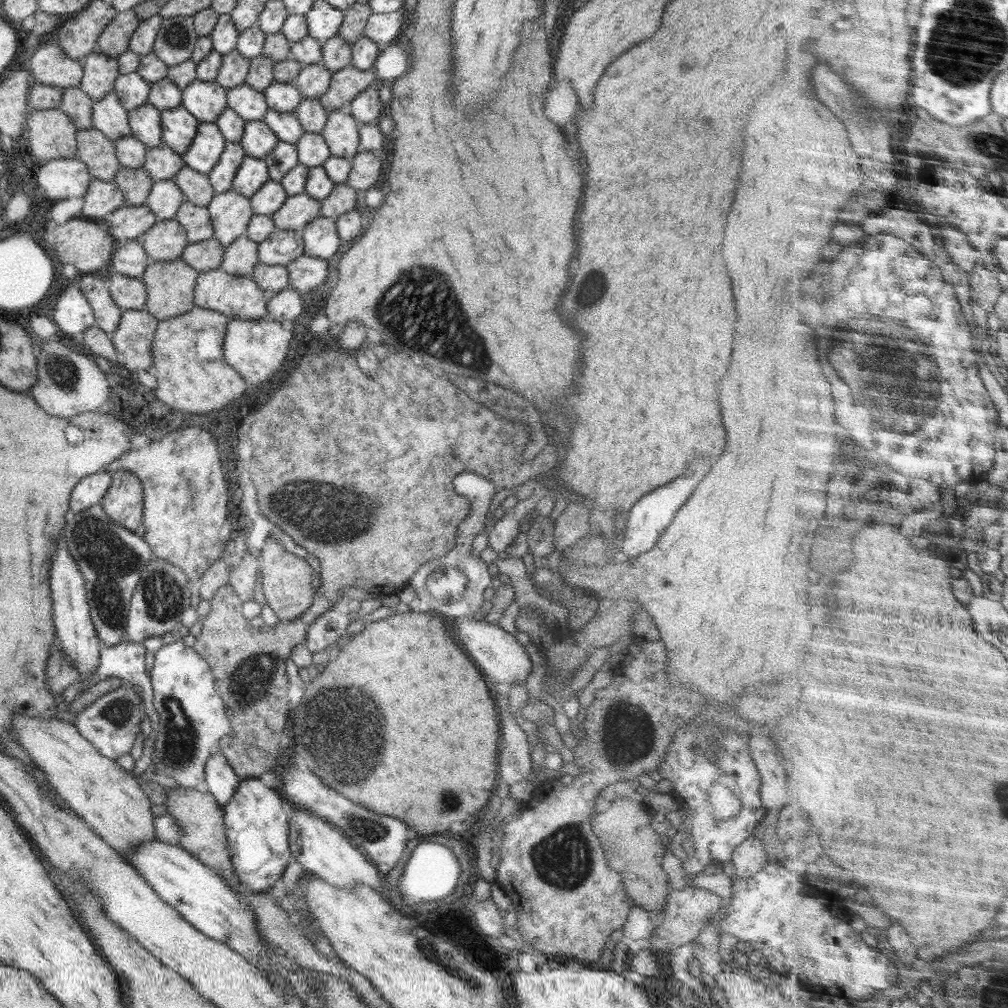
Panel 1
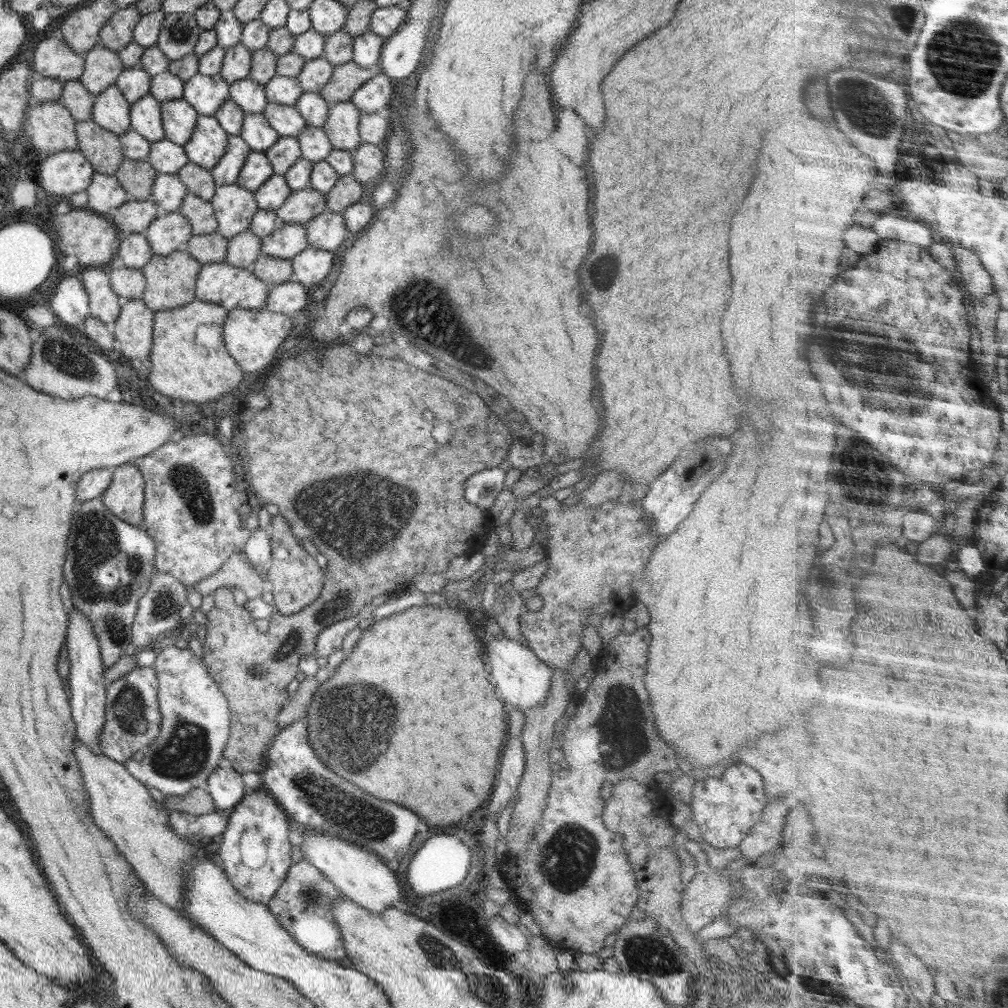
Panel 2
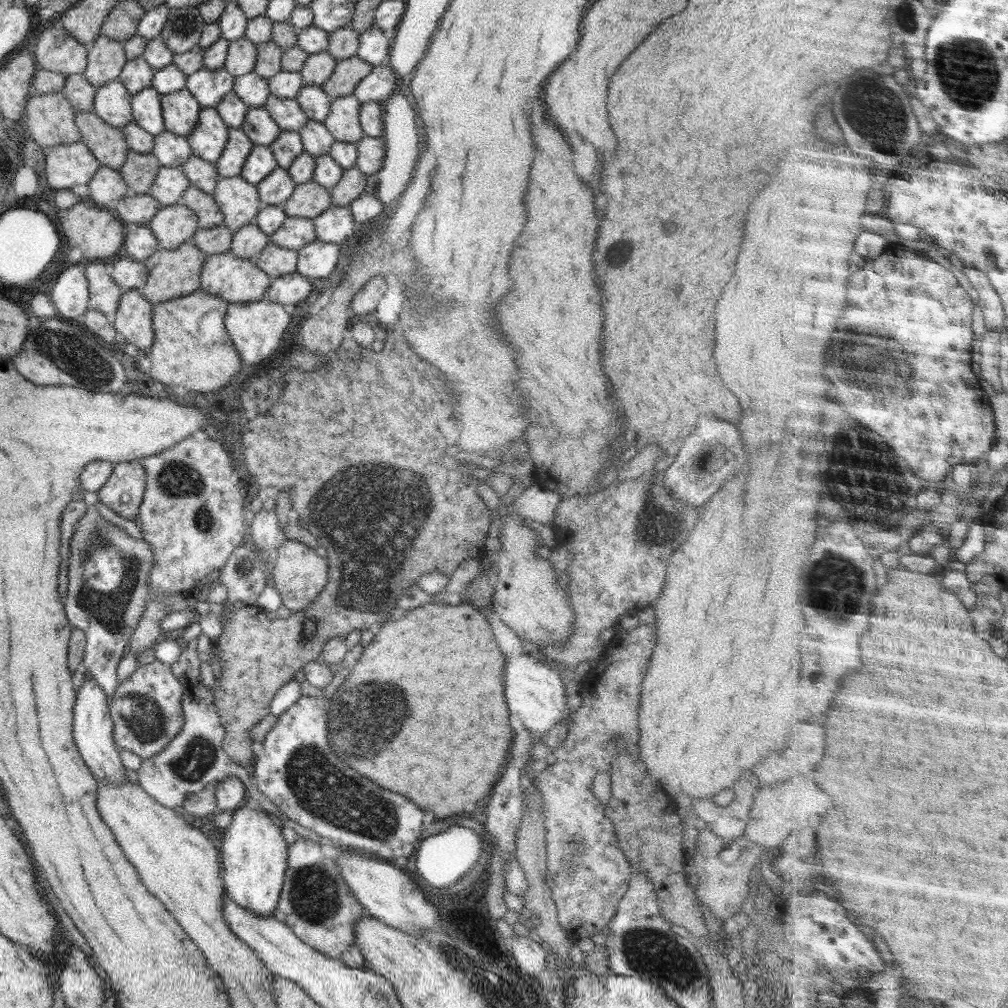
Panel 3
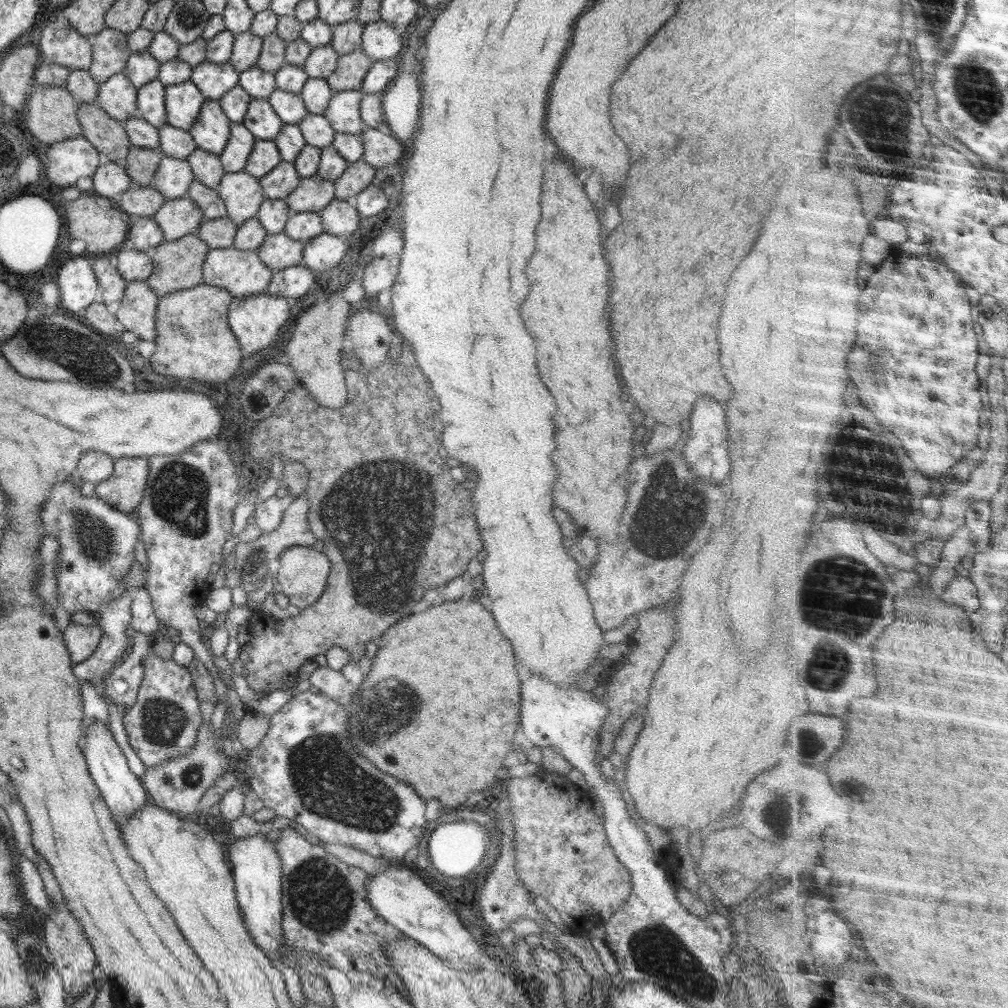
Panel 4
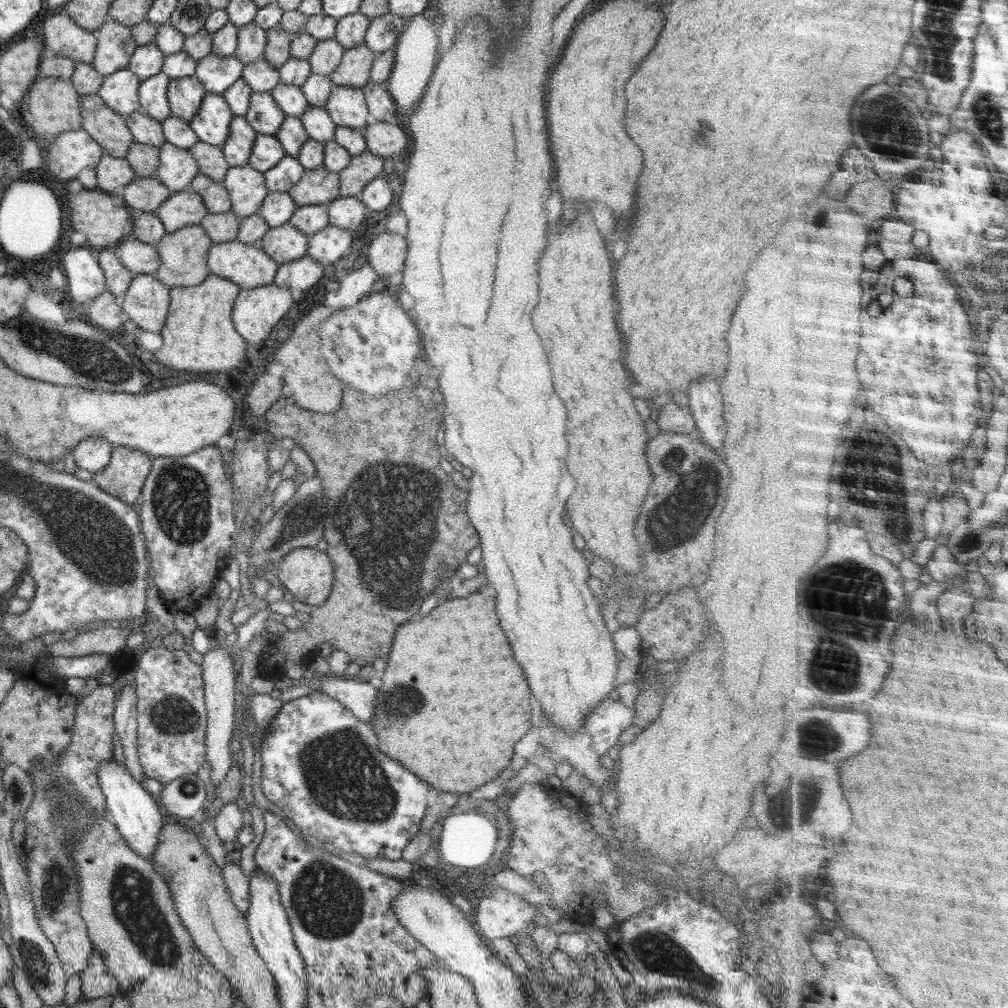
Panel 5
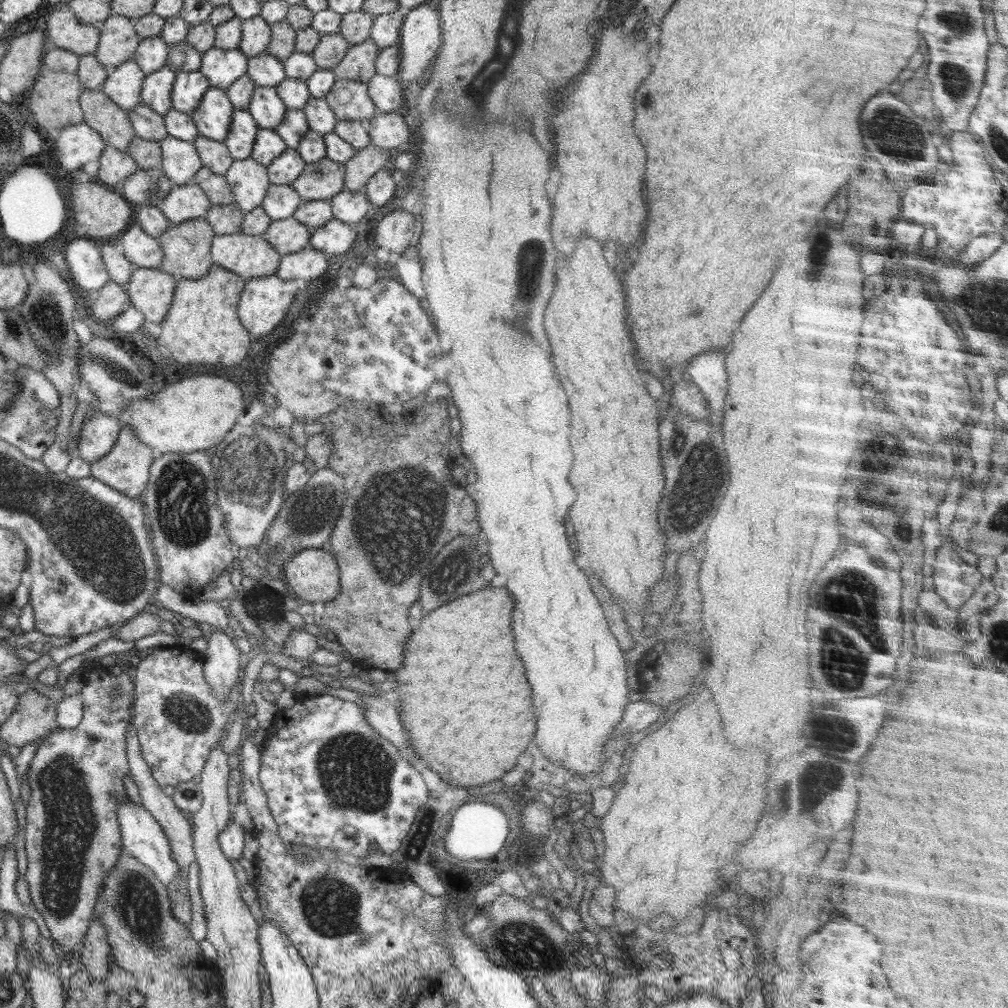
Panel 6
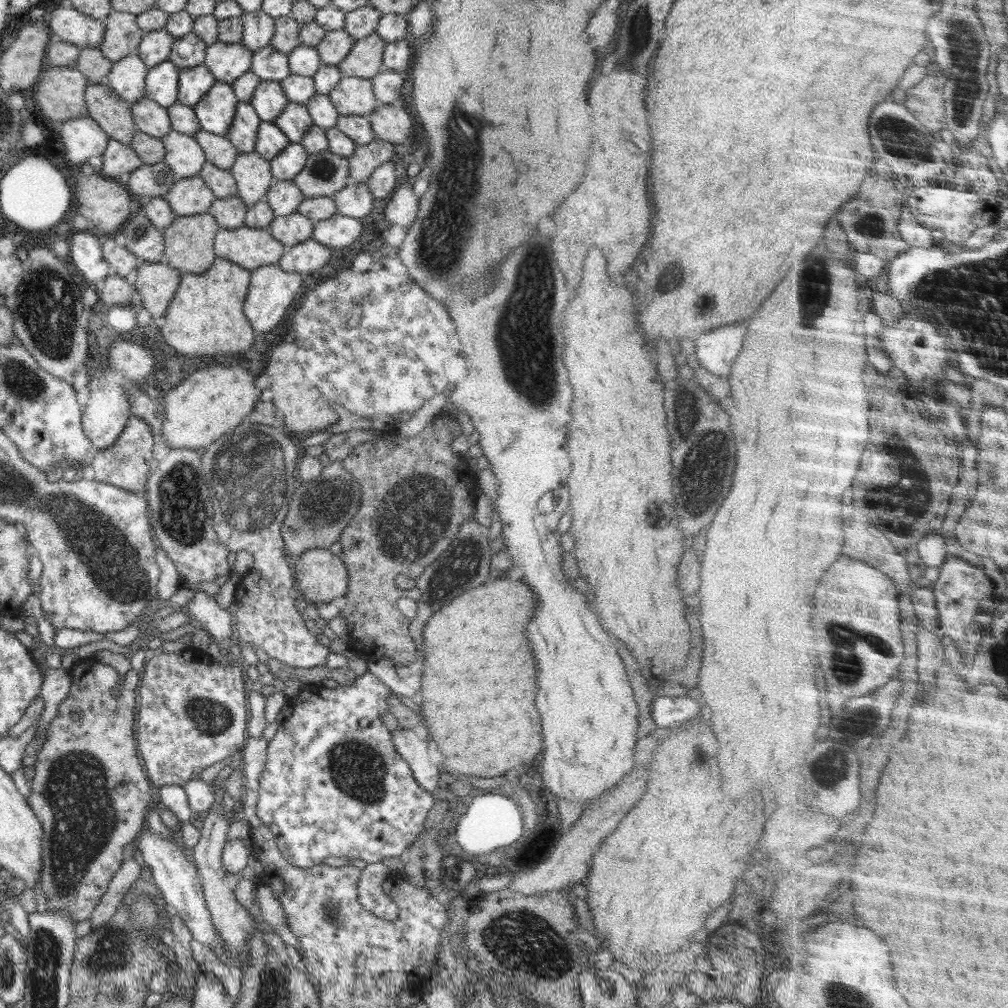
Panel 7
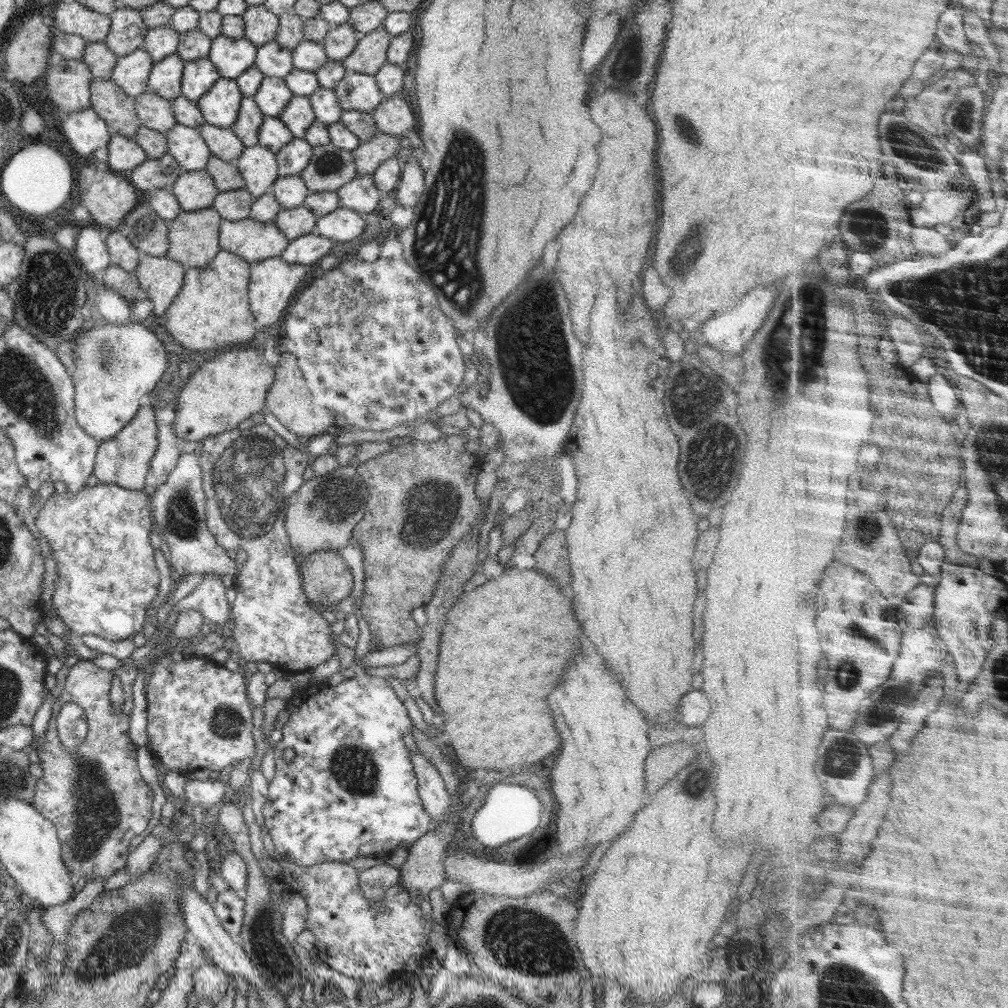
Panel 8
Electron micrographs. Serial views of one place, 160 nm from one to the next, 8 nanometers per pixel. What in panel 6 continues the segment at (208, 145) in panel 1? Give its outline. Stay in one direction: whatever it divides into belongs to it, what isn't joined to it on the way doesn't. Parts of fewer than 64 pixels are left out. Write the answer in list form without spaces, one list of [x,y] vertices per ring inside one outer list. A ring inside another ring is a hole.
[[[208,87],[200,104],[190,115],[199,135],[223,142],[228,135],[234,109],[225,89]]]

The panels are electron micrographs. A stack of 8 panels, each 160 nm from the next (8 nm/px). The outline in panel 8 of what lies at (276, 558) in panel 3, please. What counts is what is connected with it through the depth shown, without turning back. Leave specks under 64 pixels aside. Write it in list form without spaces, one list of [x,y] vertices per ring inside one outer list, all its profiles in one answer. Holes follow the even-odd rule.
[[[314,551],[300,564],[302,586],[311,603],[320,606],[337,606],[341,600],[351,596],[353,574],[338,551]]]

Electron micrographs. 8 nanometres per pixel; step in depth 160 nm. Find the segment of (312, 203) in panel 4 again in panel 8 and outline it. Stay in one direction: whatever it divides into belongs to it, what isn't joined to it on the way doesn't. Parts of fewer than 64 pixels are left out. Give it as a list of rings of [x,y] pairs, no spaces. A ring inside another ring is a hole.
[[[332,144],[314,147],[310,163],[298,176],[310,193],[336,192],[358,176],[354,158],[354,152],[338,149]]]

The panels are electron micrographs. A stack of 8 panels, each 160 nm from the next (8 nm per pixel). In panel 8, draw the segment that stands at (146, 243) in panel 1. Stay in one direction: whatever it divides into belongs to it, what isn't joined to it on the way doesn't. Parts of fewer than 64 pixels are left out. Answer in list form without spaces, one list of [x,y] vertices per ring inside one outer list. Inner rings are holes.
[[[206,170],[186,171],[173,184],[172,194],[181,211],[198,211],[212,207],[219,190]]]

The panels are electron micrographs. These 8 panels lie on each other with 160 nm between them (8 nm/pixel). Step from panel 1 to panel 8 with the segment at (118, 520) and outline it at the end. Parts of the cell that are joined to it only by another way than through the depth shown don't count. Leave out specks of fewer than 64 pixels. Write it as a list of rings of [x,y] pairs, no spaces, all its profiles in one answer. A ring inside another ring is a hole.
[[[151,406],[140,407],[132,421],[114,438],[100,441],[93,473],[100,483],[118,485],[128,490],[147,490],[151,484],[151,460],[157,449],[158,426]]]

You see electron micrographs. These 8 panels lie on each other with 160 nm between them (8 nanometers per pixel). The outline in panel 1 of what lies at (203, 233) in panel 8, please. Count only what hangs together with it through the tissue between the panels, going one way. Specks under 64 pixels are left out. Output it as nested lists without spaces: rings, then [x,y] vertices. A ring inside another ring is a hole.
[[[178,258],[172,262],[150,262],[140,277],[141,282],[146,286],[147,301],[145,309],[154,318],[157,318],[158,321],[186,314],[195,307],[193,303],[194,292],[199,273],[199,271],[188,266],[182,258]]]

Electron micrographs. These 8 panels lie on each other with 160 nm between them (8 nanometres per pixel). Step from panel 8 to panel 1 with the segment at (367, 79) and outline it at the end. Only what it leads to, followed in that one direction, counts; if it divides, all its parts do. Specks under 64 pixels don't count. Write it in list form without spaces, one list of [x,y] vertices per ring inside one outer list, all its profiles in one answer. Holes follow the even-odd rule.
[[[332,111],[320,133],[329,147],[331,157],[352,160],[359,153],[359,123],[347,111]]]

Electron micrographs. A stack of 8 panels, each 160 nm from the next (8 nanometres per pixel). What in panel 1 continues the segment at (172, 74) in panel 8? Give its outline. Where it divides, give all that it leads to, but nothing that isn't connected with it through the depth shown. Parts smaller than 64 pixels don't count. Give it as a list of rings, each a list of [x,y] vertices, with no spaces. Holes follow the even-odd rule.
[[[149,102],[128,111],[131,136],[138,138],[147,149],[162,146],[161,143],[161,111]]]

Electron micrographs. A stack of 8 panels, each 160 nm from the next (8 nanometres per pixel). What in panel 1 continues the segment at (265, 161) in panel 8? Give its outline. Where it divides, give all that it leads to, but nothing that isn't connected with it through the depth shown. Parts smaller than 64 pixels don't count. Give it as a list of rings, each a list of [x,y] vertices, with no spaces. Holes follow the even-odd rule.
[[[236,191],[215,193],[207,210],[213,224],[213,237],[224,247],[246,234],[252,213],[250,200]]]

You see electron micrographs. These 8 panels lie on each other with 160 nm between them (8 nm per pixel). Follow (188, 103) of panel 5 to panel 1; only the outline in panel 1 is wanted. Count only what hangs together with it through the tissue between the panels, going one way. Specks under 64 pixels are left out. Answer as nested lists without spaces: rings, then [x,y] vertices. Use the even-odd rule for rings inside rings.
[[[182,106],[162,110],[160,116],[161,143],[172,149],[174,153],[184,155],[193,138],[196,137],[199,120]]]

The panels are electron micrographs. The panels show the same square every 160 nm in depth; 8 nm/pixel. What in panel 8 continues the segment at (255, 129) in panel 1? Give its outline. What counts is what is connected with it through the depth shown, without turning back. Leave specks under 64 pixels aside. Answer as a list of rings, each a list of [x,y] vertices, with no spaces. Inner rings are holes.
[[[265,76],[253,99],[264,115],[277,117],[292,97],[293,92],[283,78]]]

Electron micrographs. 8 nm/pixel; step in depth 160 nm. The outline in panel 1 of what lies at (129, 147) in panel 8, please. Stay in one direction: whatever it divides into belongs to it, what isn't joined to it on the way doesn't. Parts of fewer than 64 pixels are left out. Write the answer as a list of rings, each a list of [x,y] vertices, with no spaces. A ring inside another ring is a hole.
[[[92,178],[83,198],[82,217],[88,220],[107,218],[125,205],[124,195],[114,181]]]

